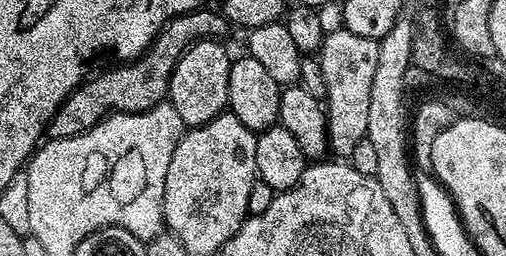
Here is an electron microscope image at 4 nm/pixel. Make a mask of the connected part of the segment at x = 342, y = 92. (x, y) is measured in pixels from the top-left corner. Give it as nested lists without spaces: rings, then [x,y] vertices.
[[[332,31],[323,38],[318,50],[320,70],[326,83],[326,141],[336,153],[352,154],[355,144],[367,138],[368,116],[370,115],[370,91],[372,90],[372,76],[374,75],[375,60],[369,59],[362,69],[354,71],[348,56],[342,56],[338,48],[338,41],[345,37],[340,31]]]

